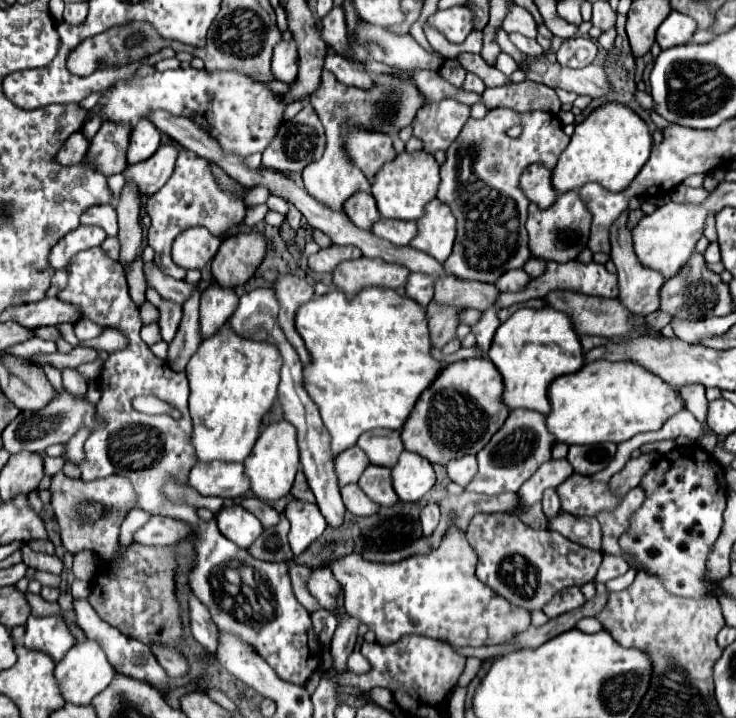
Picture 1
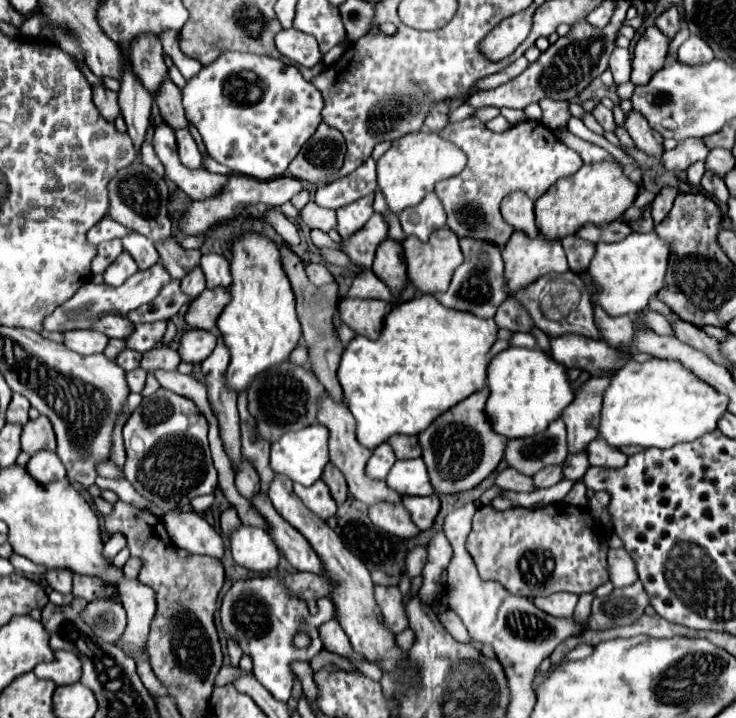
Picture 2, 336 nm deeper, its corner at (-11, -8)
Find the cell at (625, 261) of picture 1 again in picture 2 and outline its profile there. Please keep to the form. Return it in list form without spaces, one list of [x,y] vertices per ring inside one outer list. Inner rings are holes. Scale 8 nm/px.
[[[684,139],[676,149],[666,151],[662,157],[662,165],[670,171],[686,171],[694,161],[704,161],[708,155],[708,147],[704,147],[702,139]]]

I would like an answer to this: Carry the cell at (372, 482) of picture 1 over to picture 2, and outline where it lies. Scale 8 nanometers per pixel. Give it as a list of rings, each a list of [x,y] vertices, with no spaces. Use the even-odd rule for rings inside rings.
[[[438,495],[404,497],[404,507],[410,511],[412,521],[418,525],[418,529],[426,531],[432,527],[434,519],[440,511],[440,499],[438,499]]]

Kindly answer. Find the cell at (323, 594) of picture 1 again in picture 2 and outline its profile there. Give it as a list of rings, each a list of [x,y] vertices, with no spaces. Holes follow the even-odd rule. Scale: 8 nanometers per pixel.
[[[374,587],[376,593],[376,603],[380,605],[384,613],[384,623],[392,633],[402,633],[408,627],[408,617],[406,609],[402,603],[402,593],[398,587]]]

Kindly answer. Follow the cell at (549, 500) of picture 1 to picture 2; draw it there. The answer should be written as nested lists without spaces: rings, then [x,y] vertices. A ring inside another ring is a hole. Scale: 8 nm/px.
[[[586,449],[576,453],[576,455],[568,455],[568,459],[564,463],[564,477],[570,481],[580,481],[588,467],[590,467],[590,463],[588,463]]]

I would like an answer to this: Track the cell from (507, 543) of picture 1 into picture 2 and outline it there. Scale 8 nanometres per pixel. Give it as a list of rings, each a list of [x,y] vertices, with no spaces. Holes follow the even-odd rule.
[[[564,501],[562,507],[544,505],[536,509],[514,507],[496,511],[494,507],[480,507],[474,515],[466,549],[482,579],[498,581],[510,593],[528,599],[558,591],[576,595],[590,593],[610,577],[606,563],[606,537],[586,509]]]

